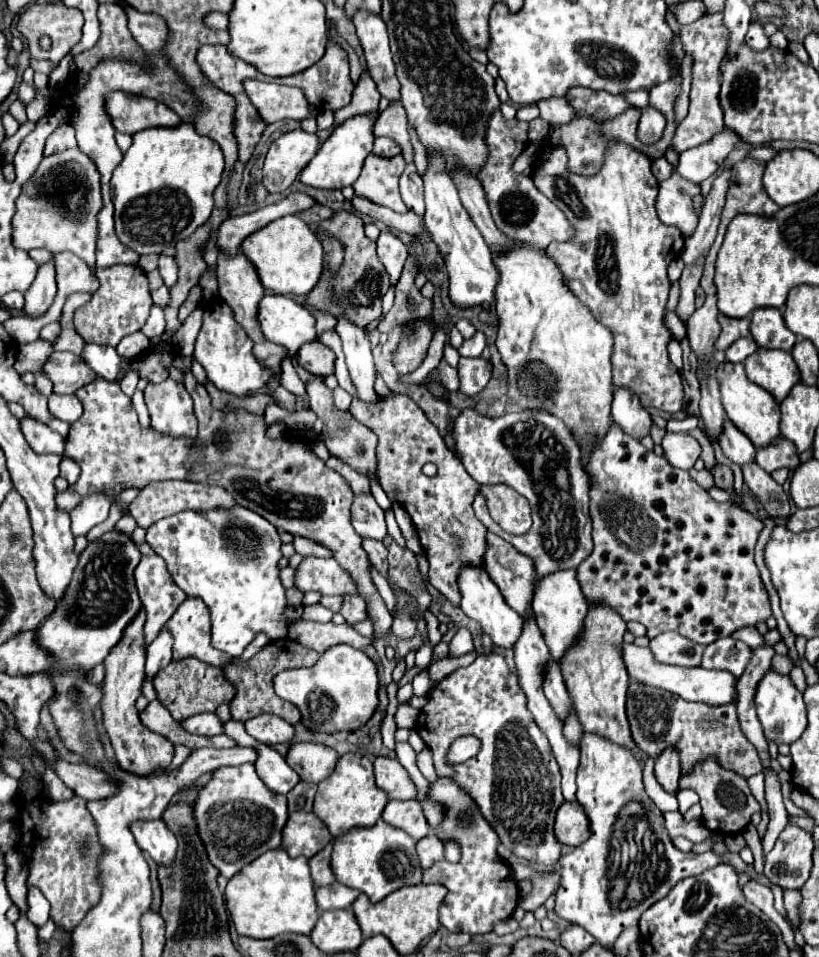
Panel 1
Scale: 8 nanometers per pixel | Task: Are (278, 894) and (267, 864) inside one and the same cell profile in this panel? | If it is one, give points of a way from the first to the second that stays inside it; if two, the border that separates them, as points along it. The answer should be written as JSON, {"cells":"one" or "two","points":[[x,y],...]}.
{"cells":"one","points":[[273,879]]}

